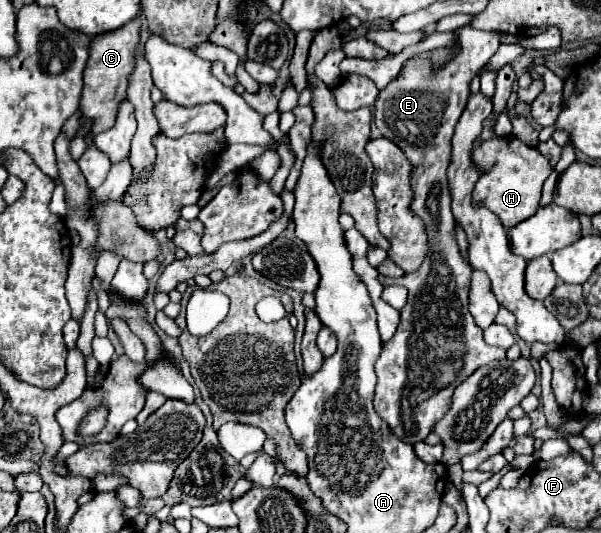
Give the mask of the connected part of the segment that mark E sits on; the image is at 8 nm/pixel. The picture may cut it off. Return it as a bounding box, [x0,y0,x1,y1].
[374,26,506,444]

